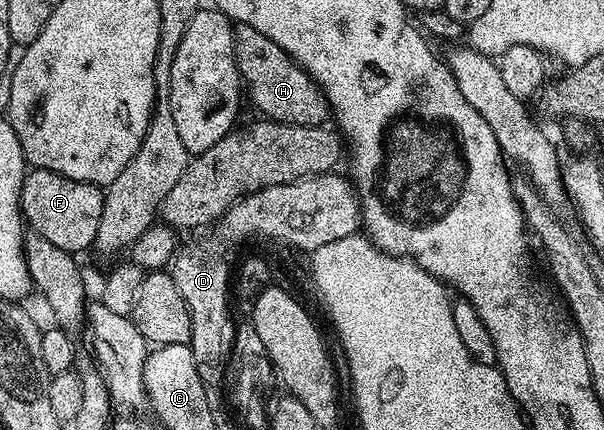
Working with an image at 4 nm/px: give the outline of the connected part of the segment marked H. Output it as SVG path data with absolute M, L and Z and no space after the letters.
M243 23L235 26L236 31L236 66L240 72L241 82L246 86L246 97L252 100L260 115L263 115L269 121L281 121L287 125L324 125L330 117L330 106L324 98L324 92L319 85L309 77L305 69L274 39L266 39L262 31Z

